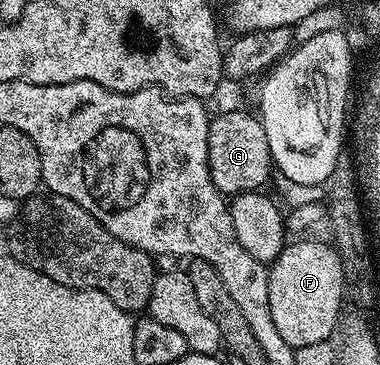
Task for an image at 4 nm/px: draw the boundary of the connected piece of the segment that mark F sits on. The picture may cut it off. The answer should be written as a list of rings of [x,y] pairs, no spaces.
[[[317,240],[286,243],[269,268],[271,322],[275,322],[279,338],[294,349],[330,339],[341,316],[337,303],[341,300],[343,269],[336,251],[328,243],[325,244]]]

